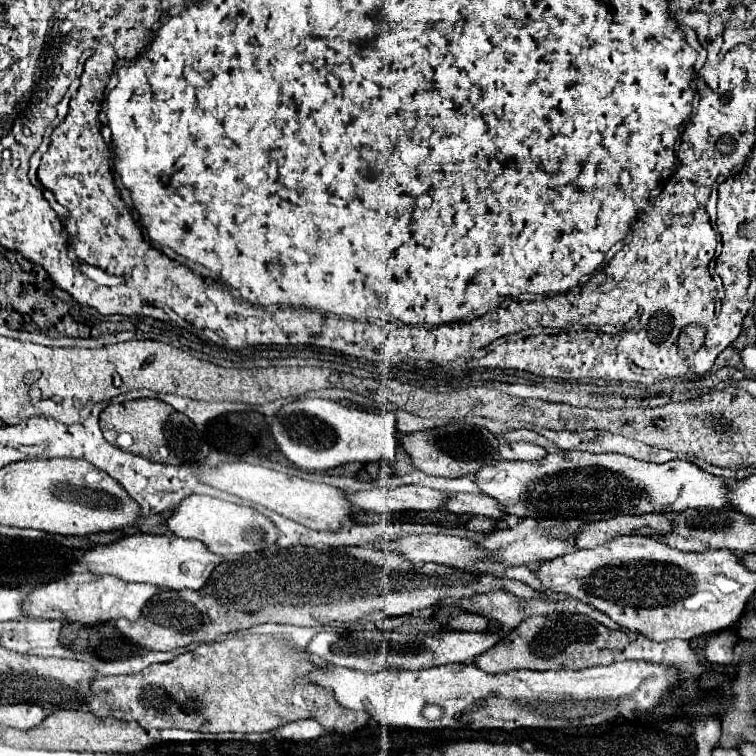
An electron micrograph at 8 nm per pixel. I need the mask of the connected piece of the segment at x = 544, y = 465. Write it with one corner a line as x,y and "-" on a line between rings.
554,452
540,462
498,460
482,468
476,482
484,494
496,498
508,514
518,518
580,518
594,522
618,514
670,514
688,508
718,510
730,506
726,478
708,474
688,460
650,464
622,454

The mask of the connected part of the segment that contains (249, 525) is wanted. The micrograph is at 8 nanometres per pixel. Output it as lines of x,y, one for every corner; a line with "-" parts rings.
188,496
180,508
168,518
168,528
180,536
180,538
194,538
204,542
212,552
218,552
222,556
228,554
250,554
250,552
260,552
270,544
276,544
278,540
278,528
272,524
270,518
260,514
258,510
244,506
244,504
234,504
226,502
220,498
212,496

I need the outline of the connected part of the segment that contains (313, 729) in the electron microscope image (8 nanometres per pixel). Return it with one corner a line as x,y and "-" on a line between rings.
298,720
298,722
290,722
282,728
278,728
280,736
286,740
294,740
294,742
302,742
302,740
316,740
320,736
326,736
328,730
324,726
320,726
316,720

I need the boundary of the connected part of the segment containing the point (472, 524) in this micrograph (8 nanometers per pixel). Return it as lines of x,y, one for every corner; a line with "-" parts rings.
472,516
466,526
468,526
468,530
472,530
476,534
488,534
488,532
494,532
498,528
498,524
486,516

